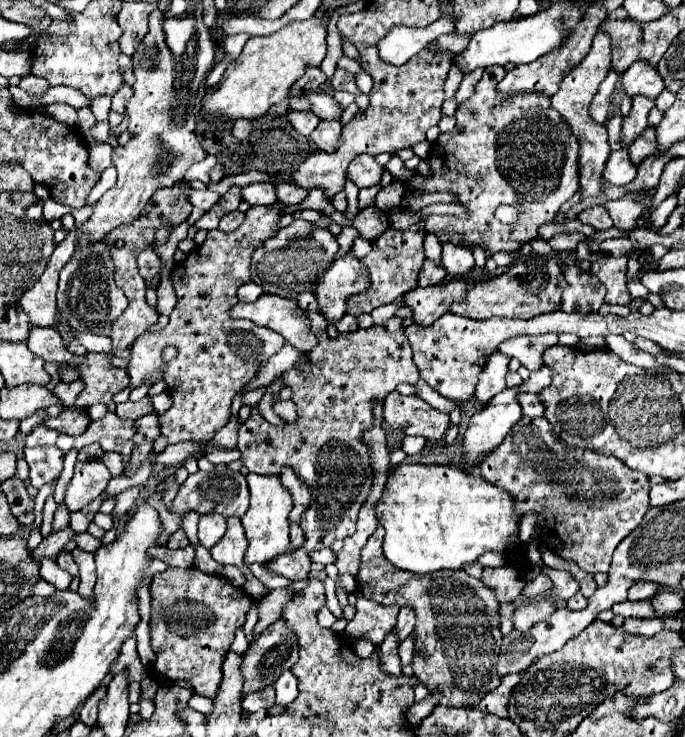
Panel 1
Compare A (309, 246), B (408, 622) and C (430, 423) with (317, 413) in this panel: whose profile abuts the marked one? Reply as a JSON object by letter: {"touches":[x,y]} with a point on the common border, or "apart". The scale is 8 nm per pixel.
{"A":{"touches":[313,310]},"B":"apart","C":{"touches":[387,396]}}

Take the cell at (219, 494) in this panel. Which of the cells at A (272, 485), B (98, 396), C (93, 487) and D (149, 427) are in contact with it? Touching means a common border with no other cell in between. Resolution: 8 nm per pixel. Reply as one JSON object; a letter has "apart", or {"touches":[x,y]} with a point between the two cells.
{"A":{"touches":[249,496]},"B":"apart","C":"apart","D":"apart"}

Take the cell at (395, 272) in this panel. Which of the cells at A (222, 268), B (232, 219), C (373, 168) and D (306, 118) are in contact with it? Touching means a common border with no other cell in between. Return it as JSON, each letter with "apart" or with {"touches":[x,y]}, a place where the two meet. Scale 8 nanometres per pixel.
{"A":"apart","B":"apart","C":"apart","D":"apart"}

